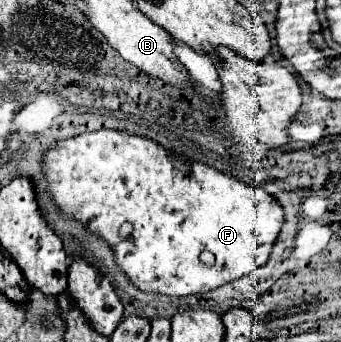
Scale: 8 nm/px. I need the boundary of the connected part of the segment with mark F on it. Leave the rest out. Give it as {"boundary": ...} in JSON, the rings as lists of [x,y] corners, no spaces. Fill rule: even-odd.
{"boundary":[[[101,129],[59,141],[45,153],[43,169],[49,181],[49,193],[59,209],[77,221],[89,223],[91,231],[113,247],[117,263],[131,283],[151,293],[177,297],[207,293],[255,271],[267,263],[285,221],[281,203],[263,189],[247,189],[247,183],[233,175],[205,163],[185,161],[157,141],[135,133]],[[127,223],[133,229],[123,235],[121,227]],[[203,249],[215,255],[215,265],[201,263],[199,253]]]}

